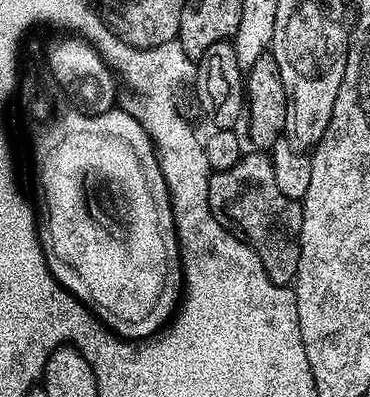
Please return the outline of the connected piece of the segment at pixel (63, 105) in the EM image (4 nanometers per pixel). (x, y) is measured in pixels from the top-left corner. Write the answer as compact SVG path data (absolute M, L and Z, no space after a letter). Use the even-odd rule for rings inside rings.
M45 55L31 59L27 71L22 93L18 95L24 108L24 120L28 128L28 138L32 141L32 170L36 173L36 186L40 189L40 206L42 213L38 218L40 243L44 246L44 259L48 261L48 271L56 278L56 283L64 287L67 293L84 303L93 315L109 328L112 333L128 341L145 341L157 335L177 311L183 293L183 266L180 262L180 246L177 244L176 225L172 210L172 197L166 188L165 177L162 176L161 166L158 164L156 150L149 134L138 123L136 117L130 116L121 107L112 107L100 115L88 115L80 111L68 101L51 74L50 66ZM100 192L99 207L94 208L88 202L89 196Z

